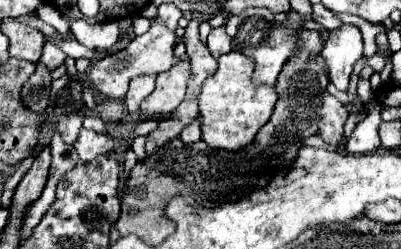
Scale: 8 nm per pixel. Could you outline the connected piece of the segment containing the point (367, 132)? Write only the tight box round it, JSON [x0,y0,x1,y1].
[345,80,381,154]

